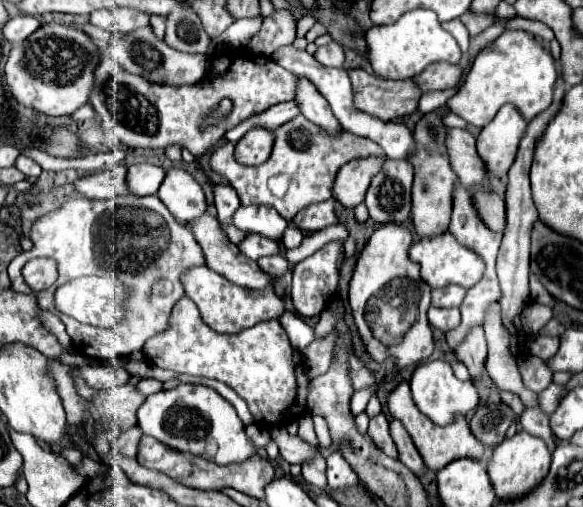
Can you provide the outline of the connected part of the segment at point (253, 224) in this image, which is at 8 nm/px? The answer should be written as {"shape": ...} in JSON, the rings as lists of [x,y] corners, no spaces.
{"shape":[[[241,206],[233,214],[233,224],[243,232],[257,232],[277,242],[287,228],[287,220],[281,218],[277,210],[269,206]]]}

